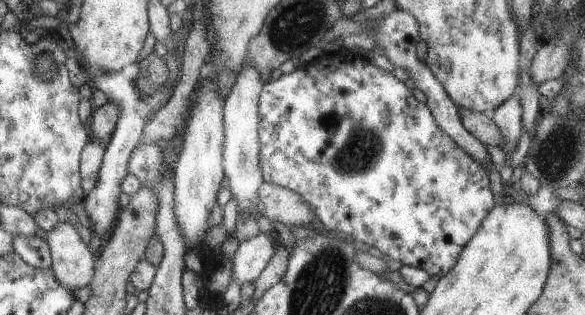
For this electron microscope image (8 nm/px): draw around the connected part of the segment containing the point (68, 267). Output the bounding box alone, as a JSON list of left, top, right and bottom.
[46,218,93,293]

